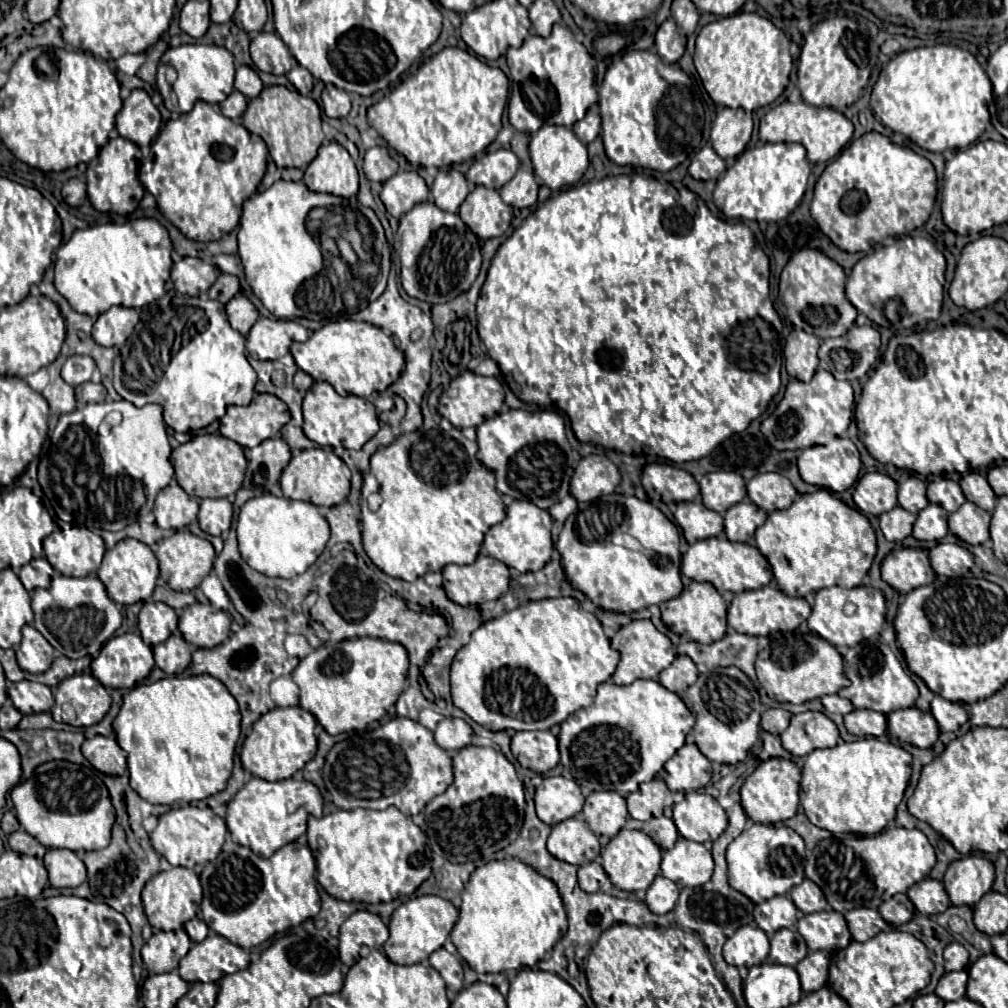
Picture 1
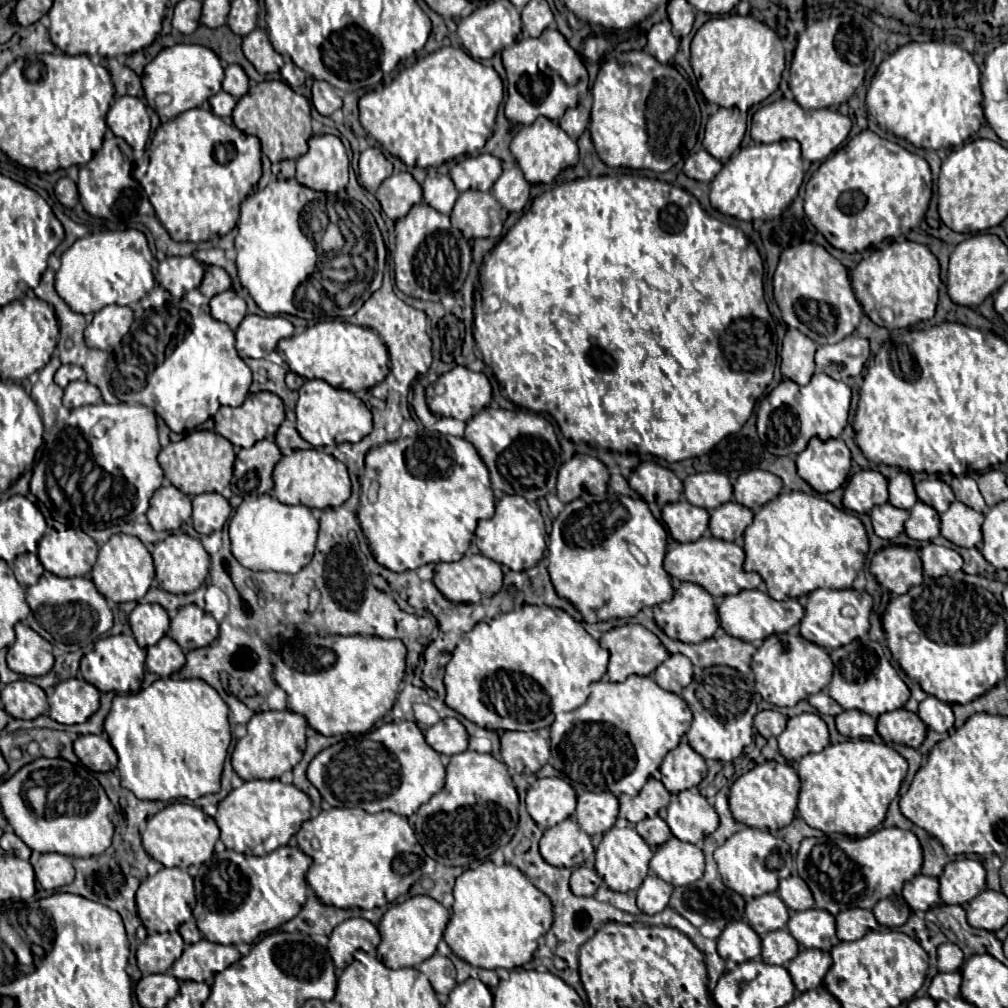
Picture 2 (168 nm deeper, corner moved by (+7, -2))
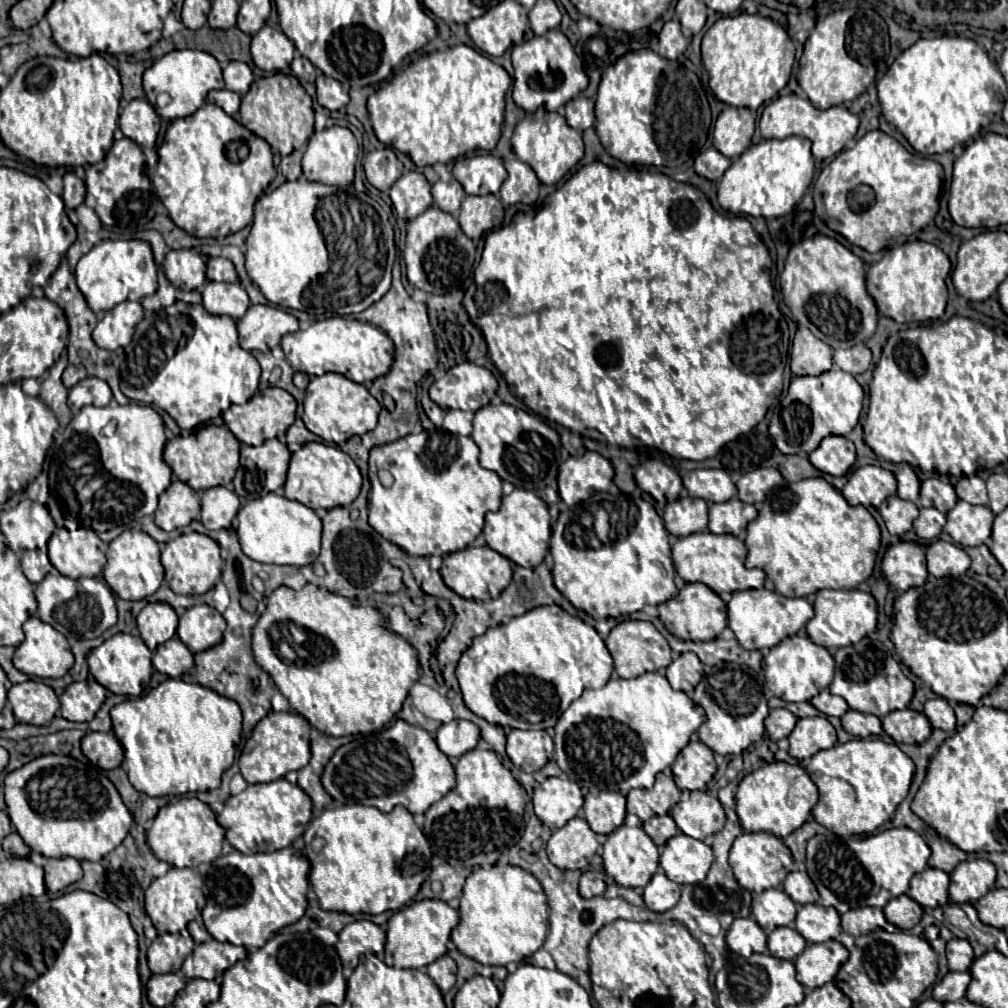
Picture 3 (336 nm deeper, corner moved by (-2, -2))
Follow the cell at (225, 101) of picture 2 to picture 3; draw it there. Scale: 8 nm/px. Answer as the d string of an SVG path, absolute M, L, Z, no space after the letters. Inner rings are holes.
M211 90L209 96L207 96L207 102L217 104L217 106L223 108L229 116L235 116L235 114L239 112L241 96L239 96L237 92L231 92L231 90Z

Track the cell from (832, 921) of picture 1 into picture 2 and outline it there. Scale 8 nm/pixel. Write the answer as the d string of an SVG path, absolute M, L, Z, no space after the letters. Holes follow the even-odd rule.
M804 910L792 912L788 920L788 930L804 948L818 948L830 952L836 944L840 944L836 936L836 920L826 910Z

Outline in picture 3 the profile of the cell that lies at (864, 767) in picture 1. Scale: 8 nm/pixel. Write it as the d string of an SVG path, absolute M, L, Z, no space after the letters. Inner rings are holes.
M851 740L845 744L835 744L829 750L817 752L805 770L819 788L819 802L813 808L813 818L821 826L839 836L851 836L851 834L871 834L881 824L891 820L897 806L909 792L915 764L895 744L885 744L883 740Z

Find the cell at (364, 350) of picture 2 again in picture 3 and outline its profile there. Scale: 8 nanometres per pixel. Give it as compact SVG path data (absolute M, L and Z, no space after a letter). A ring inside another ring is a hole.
M343 316L313 322L307 330L285 334L281 338L281 348L295 372L305 372L309 376L339 372L359 384L373 382L375 378L385 376L393 362L393 342L383 330L375 328L369 322L359 322Z

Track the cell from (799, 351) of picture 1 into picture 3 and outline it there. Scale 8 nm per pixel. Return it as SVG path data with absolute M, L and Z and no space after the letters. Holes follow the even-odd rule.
M799 328L791 348L791 372L795 376L819 376L833 368L833 348L811 334L809 328Z

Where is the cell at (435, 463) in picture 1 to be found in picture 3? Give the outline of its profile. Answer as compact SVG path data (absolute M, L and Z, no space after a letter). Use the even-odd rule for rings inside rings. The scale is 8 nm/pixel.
M423 430L423 432L419 432L419 434L407 434L407 436L399 438L399 440L395 440L395 442L389 442L389 444L383 444L383 446L377 446L377 448L379 448L379 450L373 452L375 458L373 458L371 462L373 462L377 468L383 468L383 466L385 466L385 468L393 474L395 482L393 482L391 488L385 488L385 490L371 490L371 492L369 492L369 524L371 524L383 538L387 538L389 542L401 546L407 554L413 554L413 556L439 554L439 556L443 556L443 554L451 554L451 552L457 552L457 550L463 550L463 548L471 546L473 540L475 540L475 538L481 534L481 530L483 530L485 512L497 510L497 508L501 506L501 498L503 498L503 494L501 494L501 478L499 478L495 472L491 472L491 470L481 468L481 464L479 464L479 448L477 448L477 444L475 444L469 436L455 436L455 434L445 432L445 430L431 430L431 432L425 432L425 430Z

